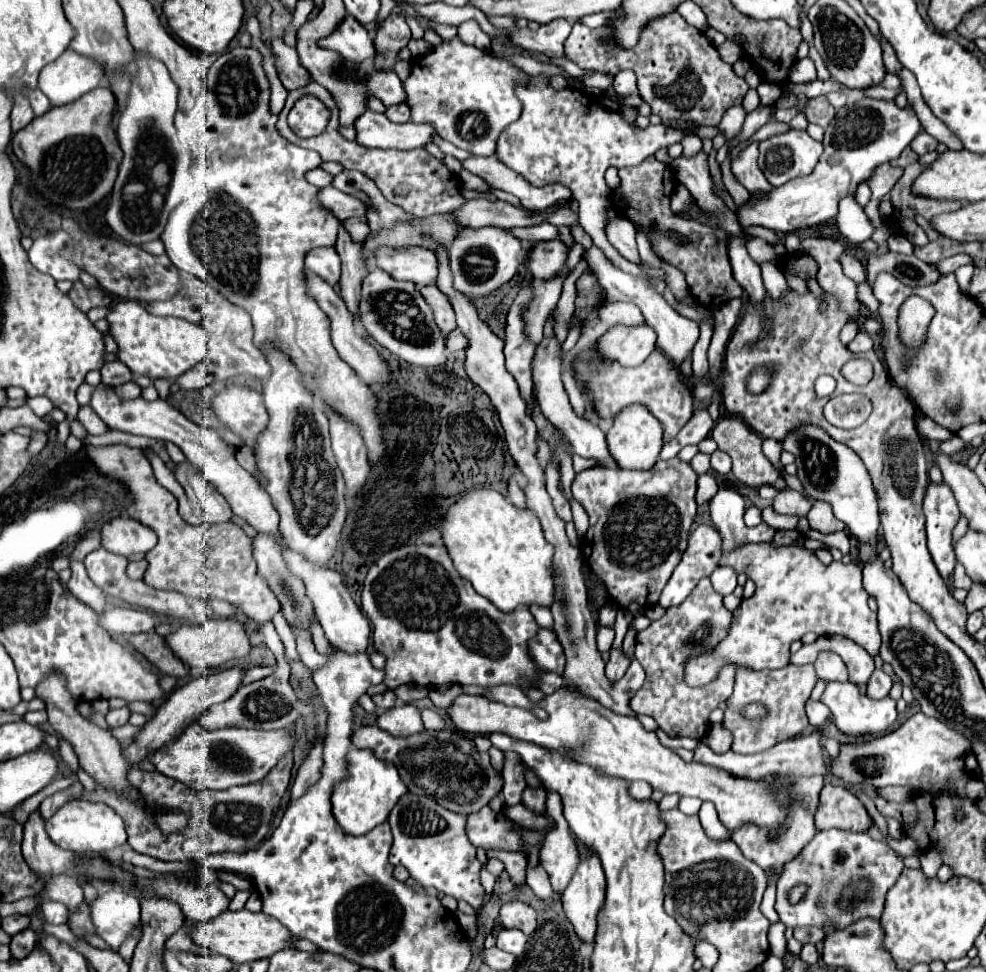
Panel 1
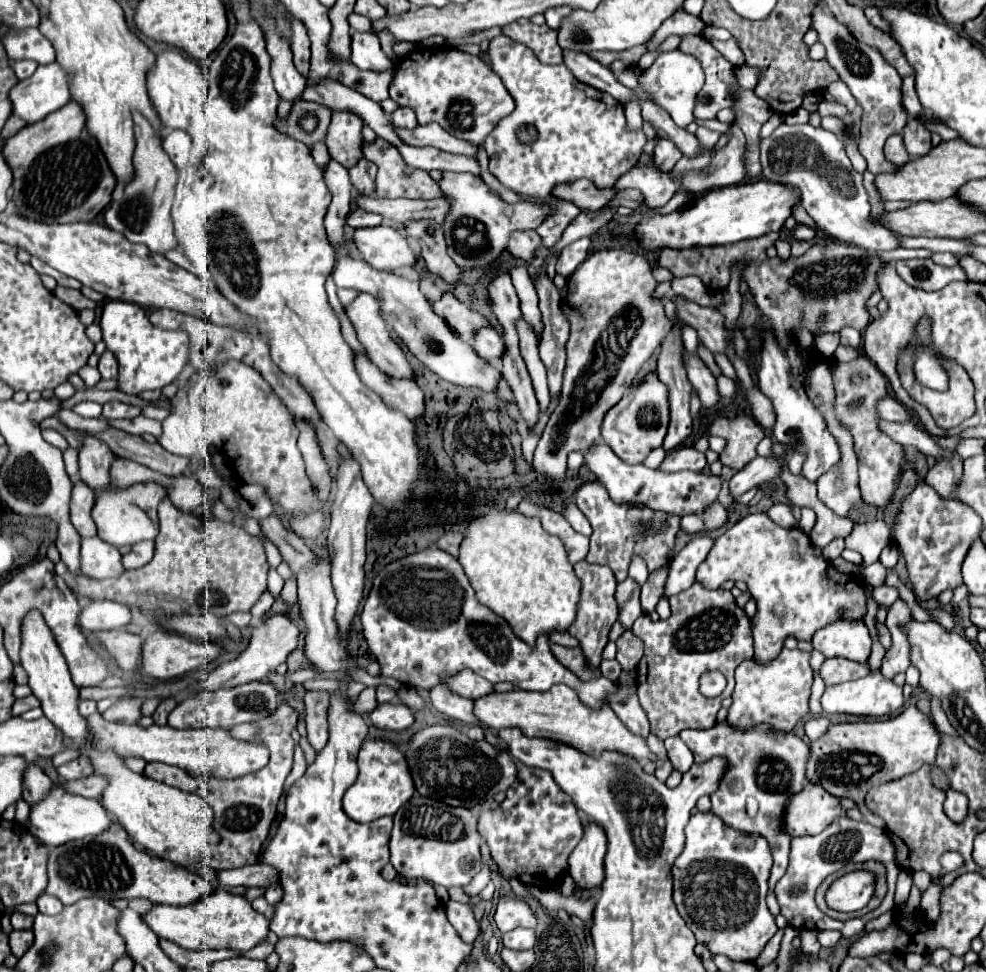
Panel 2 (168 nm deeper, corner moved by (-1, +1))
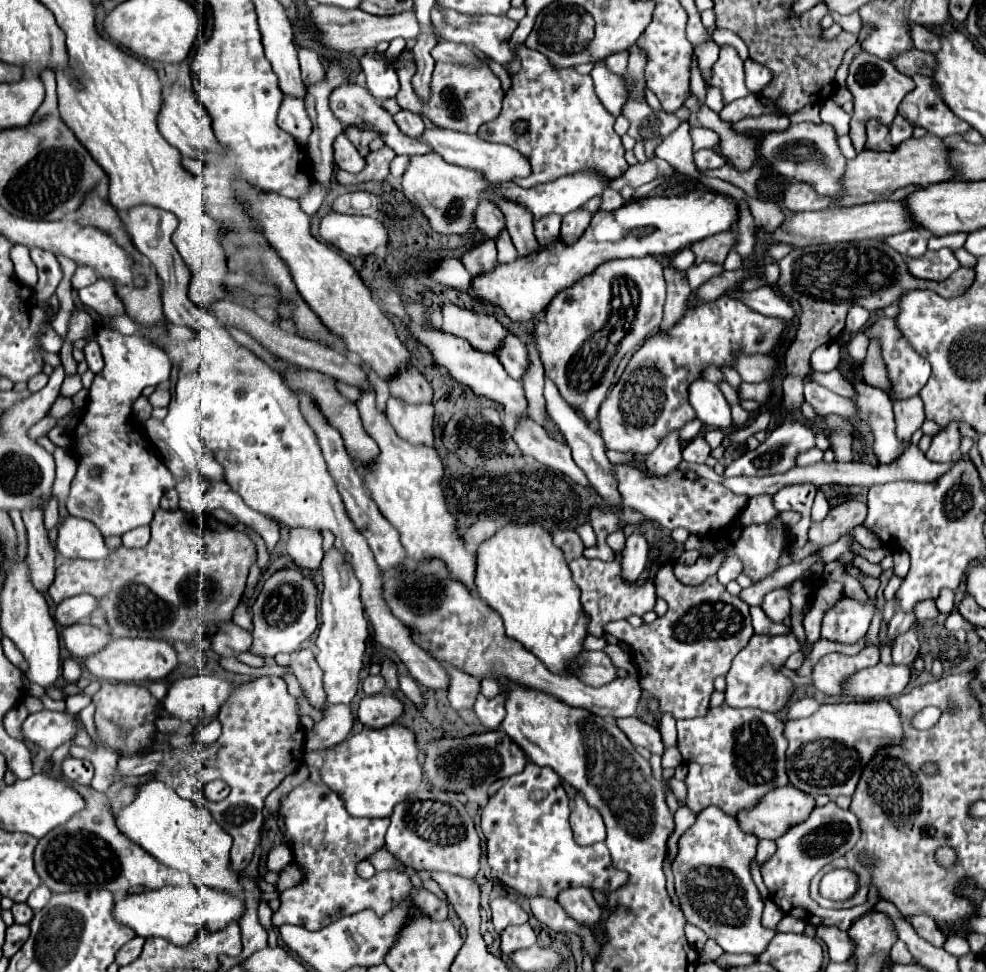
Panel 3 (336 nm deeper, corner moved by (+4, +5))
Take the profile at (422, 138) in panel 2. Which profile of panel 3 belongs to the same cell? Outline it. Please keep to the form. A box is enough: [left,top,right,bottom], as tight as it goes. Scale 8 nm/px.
[423,128,531,182]

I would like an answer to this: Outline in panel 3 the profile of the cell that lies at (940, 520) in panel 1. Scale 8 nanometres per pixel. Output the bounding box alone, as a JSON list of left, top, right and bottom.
[927,420,961,462]

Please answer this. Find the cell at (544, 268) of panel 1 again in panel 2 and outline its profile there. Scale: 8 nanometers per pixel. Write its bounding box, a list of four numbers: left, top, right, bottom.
[508,230,542,262]

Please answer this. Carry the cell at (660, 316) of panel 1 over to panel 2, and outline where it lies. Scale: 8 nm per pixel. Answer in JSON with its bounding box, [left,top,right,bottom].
[682,352,720,408]

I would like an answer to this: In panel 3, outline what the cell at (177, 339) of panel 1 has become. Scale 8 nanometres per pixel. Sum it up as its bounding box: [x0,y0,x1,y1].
[67,326,175,536]

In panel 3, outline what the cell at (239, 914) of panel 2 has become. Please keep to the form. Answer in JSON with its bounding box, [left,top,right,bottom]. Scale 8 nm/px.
[113,884,245,946]

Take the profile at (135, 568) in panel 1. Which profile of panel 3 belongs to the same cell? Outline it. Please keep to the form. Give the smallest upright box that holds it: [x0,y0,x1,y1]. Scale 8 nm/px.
[121,526,149,548]

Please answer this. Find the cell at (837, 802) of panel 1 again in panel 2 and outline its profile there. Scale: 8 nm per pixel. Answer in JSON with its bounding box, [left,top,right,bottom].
[784,784,846,836]

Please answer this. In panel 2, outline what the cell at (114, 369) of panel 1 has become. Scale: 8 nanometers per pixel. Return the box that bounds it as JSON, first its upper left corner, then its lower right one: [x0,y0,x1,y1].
[98,350,118,380]

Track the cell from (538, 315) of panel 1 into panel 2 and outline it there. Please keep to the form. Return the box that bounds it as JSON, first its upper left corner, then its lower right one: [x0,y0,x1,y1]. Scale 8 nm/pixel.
[556,238,590,278]

